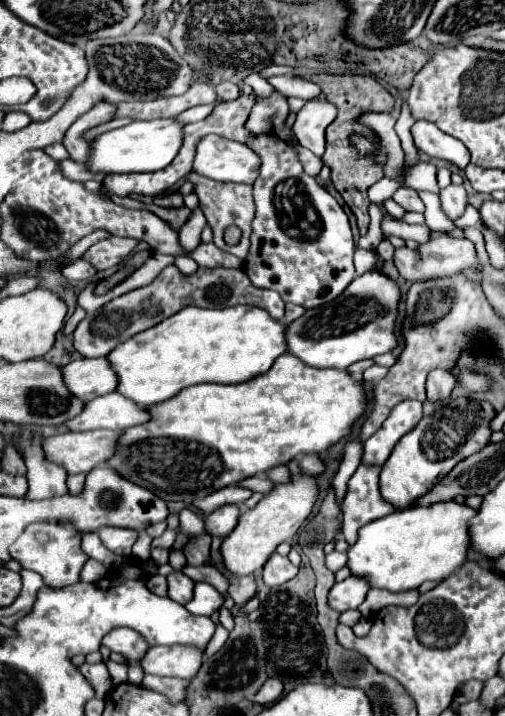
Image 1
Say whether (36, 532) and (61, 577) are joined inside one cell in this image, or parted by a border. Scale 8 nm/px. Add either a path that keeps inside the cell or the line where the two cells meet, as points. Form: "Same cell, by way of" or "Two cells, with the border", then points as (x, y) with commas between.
Same cell, by way of (40, 556)

